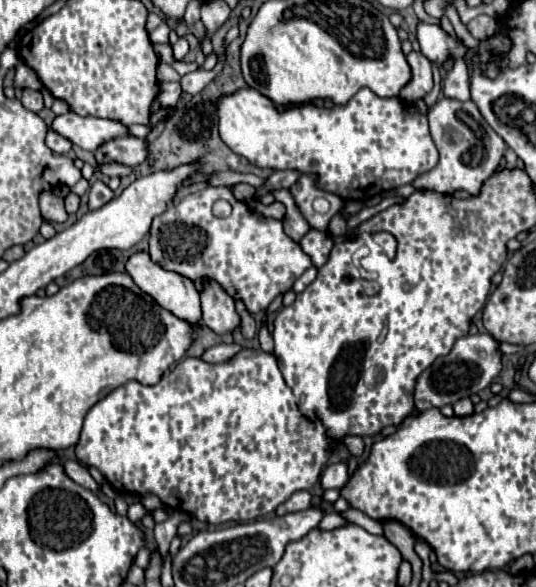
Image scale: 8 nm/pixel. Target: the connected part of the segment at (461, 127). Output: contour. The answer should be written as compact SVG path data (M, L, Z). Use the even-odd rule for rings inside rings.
M443 98L433 106L433 110L427 112L427 118L433 142L439 150L439 162L433 170L415 178L413 186L429 188L441 194L453 194L455 190L467 190L469 194L477 194L481 182L487 180L497 170L503 158L505 152L503 138L499 138L499 134L495 134L495 130L491 130L491 126L483 122L479 108L471 100L459 102Z

